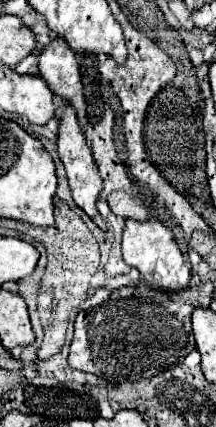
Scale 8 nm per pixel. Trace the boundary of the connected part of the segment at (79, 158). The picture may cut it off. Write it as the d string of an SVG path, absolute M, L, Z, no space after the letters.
M64 102L64 114L62 114L62 120L60 120L60 132L58 132L58 154L60 154L60 160L66 168L66 176L68 176L68 182L70 182L70 190L72 190L72 198L74 202L92 218L92 222L100 228L100 230L106 230L106 222L104 218L100 216L98 208L96 208L96 200L98 200L98 194L102 190L102 178L100 178L100 172L98 172L98 166L92 158L92 152L86 144L86 138L80 130L80 124L76 120L76 112L72 110L72 106L68 106L68 102Z

